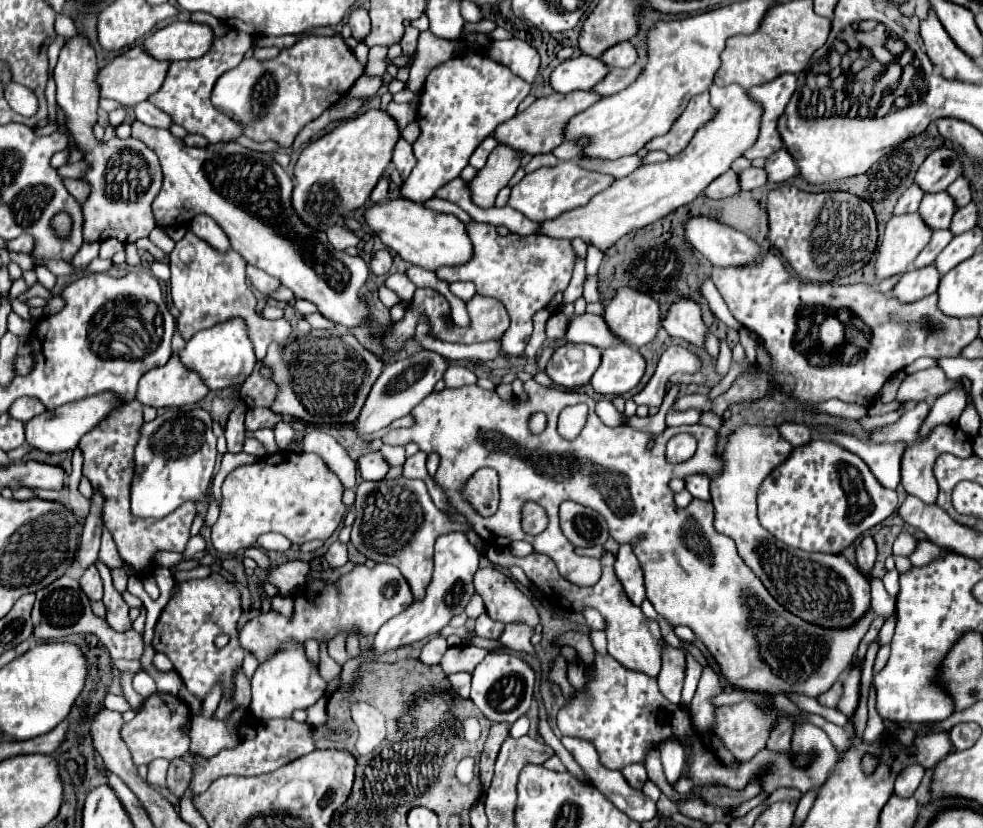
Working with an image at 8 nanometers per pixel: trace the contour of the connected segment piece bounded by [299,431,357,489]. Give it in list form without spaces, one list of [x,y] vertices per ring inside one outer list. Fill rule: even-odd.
[[[311,431],[307,433],[299,449],[319,455],[329,467],[329,471],[341,479],[345,489],[355,487],[355,471],[357,471],[355,461],[347,455],[347,451],[331,435],[327,435],[325,431]]]

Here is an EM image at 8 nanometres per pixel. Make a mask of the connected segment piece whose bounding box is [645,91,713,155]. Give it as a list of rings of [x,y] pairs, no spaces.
[[[709,91],[691,97],[689,105],[685,107],[685,111],[681,113],[681,117],[673,123],[673,127],[669,129],[669,133],[655,137],[653,141],[649,141],[649,145],[645,145],[645,151],[667,151],[669,155],[677,155],[681,153],[687,143],[691,141],[691,137],[695,135],[695,131],[707,123],[713,115],[713,107],[709,105]]]

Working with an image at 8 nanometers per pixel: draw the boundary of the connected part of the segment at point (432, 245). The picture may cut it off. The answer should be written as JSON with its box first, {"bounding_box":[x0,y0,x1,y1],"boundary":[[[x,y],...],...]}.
{"bounding_box":[363,197,473,271],"boundary":[[[405,197],[387,199],[383,203],[369,205],[363,213],[363,219],[367,227],[383,241],[385,247],[397,251],[405,261],[429,271],[435,271],[441,265],[467,263],[473,253],[465,225],[455,215],[437,213]]]}

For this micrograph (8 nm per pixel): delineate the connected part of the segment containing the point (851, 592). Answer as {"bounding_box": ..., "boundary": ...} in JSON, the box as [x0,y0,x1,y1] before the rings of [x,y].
{"bounding_box":[711,423,869,627],"boundary":[[[745,423],[729,433],[725,451],[721,453],[723,471],[711,479],[715,529],[735,541],[743,561],[787,611],[821,627],[847,627],[869,609],[869,581],[843,555],[807,553],[787,547],[777,541],[757,517],[757,489],[761,481],[787,459],[791,449],[793,445],[789,445],[775,427]]]}

